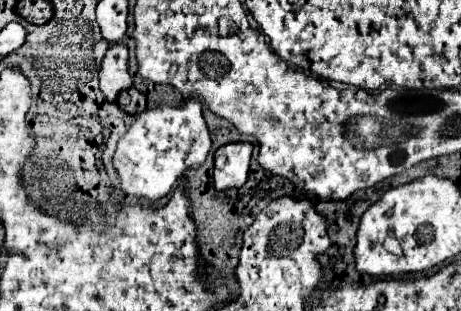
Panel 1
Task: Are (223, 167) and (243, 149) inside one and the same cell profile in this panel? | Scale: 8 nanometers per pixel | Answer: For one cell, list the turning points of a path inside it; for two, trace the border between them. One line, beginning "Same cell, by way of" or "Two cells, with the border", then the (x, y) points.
Same cell, by way of (236, 164)

